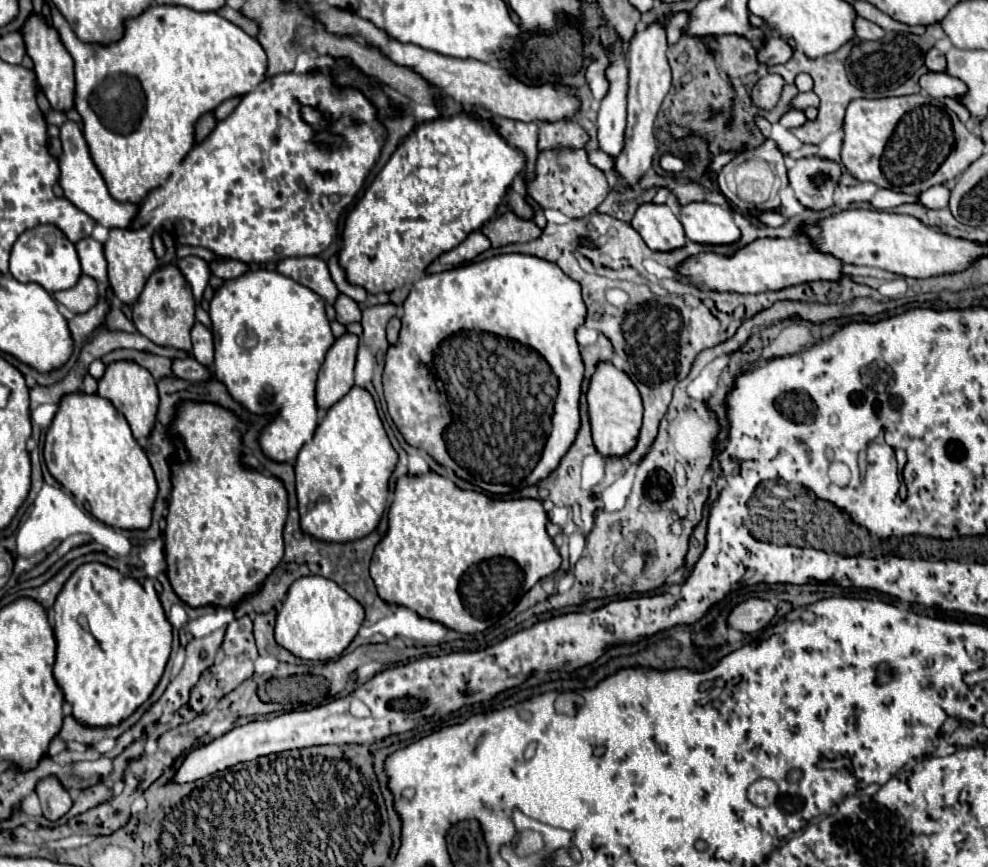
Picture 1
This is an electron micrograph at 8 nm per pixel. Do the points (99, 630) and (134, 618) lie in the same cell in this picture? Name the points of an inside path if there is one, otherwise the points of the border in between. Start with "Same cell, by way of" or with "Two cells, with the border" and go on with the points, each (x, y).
Same cell, by way of (125, 616), (135, 614)

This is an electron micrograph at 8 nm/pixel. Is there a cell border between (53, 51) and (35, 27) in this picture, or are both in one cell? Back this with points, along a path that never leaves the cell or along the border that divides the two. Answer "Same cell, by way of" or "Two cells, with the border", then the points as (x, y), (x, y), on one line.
Same cell, by way of (48, 53), (43, 42)

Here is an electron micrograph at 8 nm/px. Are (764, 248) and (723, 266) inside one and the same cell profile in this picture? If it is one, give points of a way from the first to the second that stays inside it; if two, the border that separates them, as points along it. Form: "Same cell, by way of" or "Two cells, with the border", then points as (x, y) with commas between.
Same cell, by way of (753, 260)

